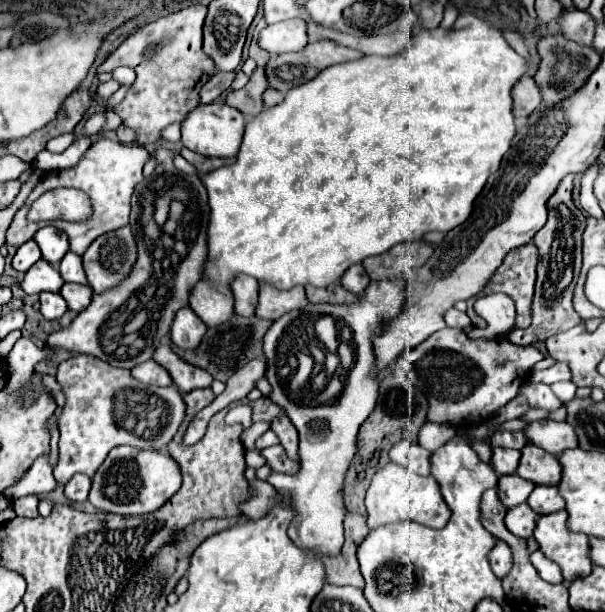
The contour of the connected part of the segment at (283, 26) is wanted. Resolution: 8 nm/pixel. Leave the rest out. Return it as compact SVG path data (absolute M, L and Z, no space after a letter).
M294 18L294 20L270 24L260 32L258 44L270 54L300 52L308 44L306 22L302 18Z

